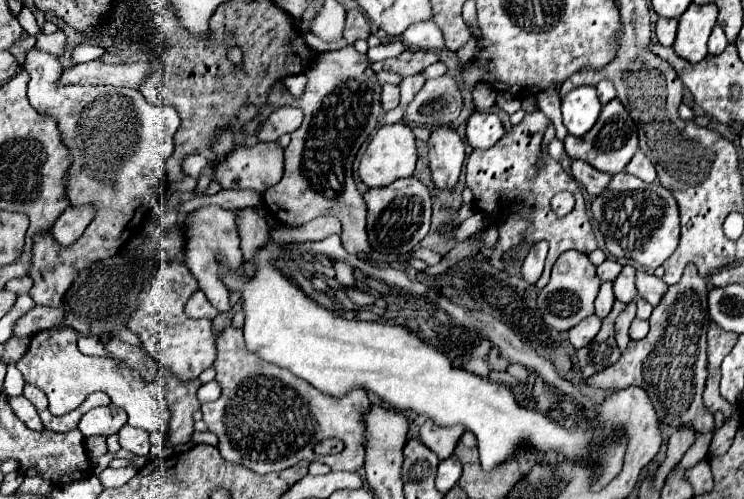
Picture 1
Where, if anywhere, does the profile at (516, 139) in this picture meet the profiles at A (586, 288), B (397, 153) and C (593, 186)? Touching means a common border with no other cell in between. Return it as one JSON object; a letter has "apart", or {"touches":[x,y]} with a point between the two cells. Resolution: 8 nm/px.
{"A":{"touches":[556,260]},"B":"apart","C":{"touches":[576,181]}}

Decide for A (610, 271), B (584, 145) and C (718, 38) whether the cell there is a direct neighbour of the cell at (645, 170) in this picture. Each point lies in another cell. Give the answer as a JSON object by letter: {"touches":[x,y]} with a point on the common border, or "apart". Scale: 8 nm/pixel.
{"A":"apart","B":{"touches":[630,160]},"C":"apart"}

